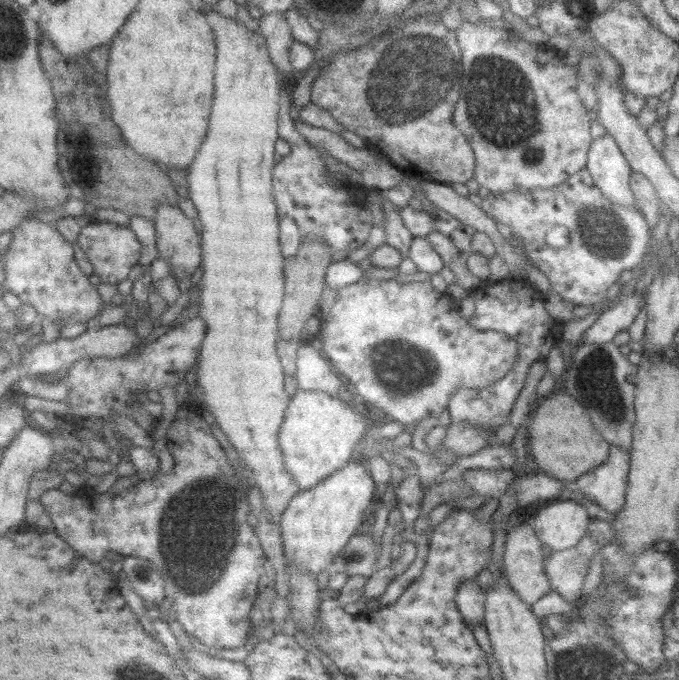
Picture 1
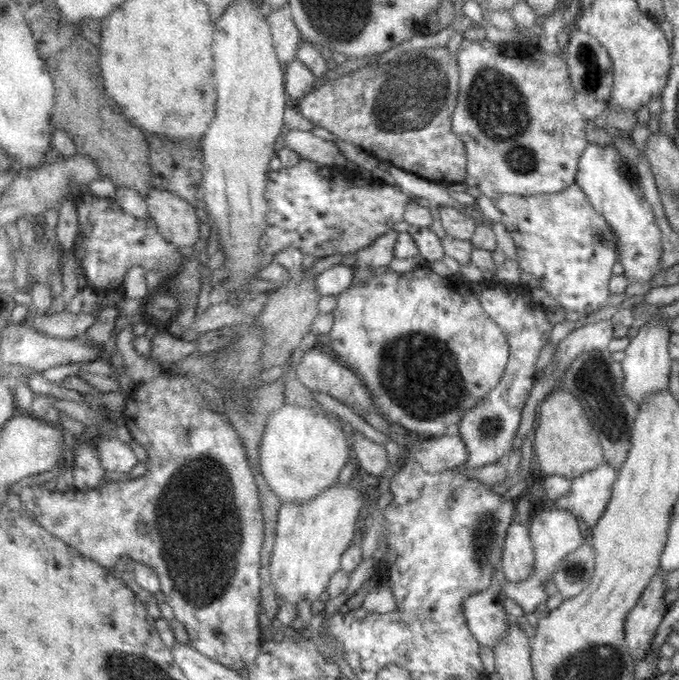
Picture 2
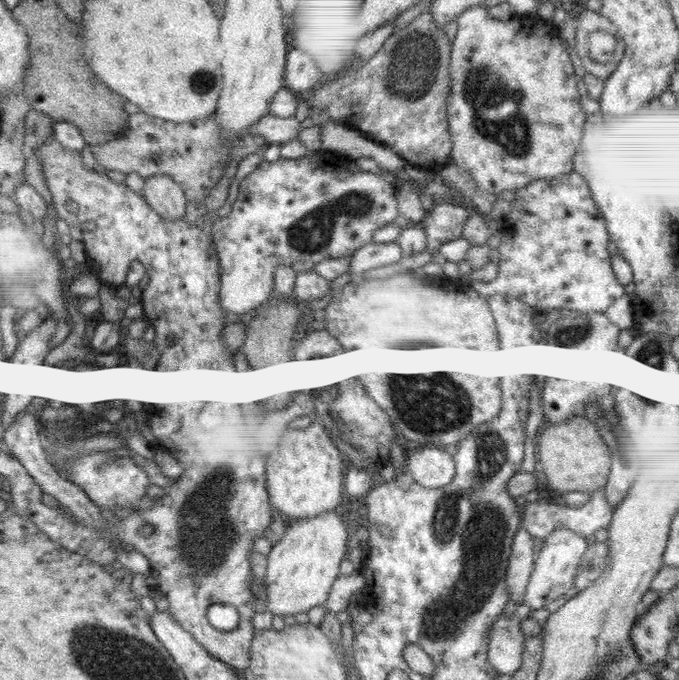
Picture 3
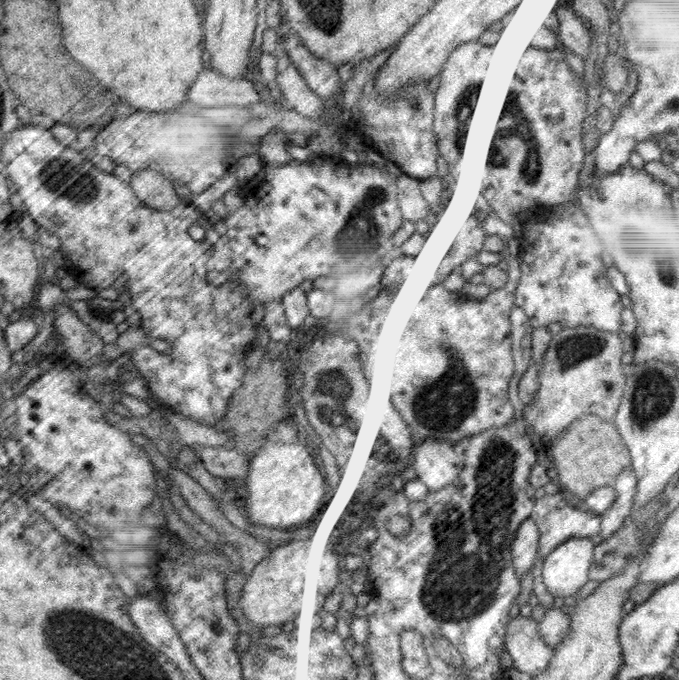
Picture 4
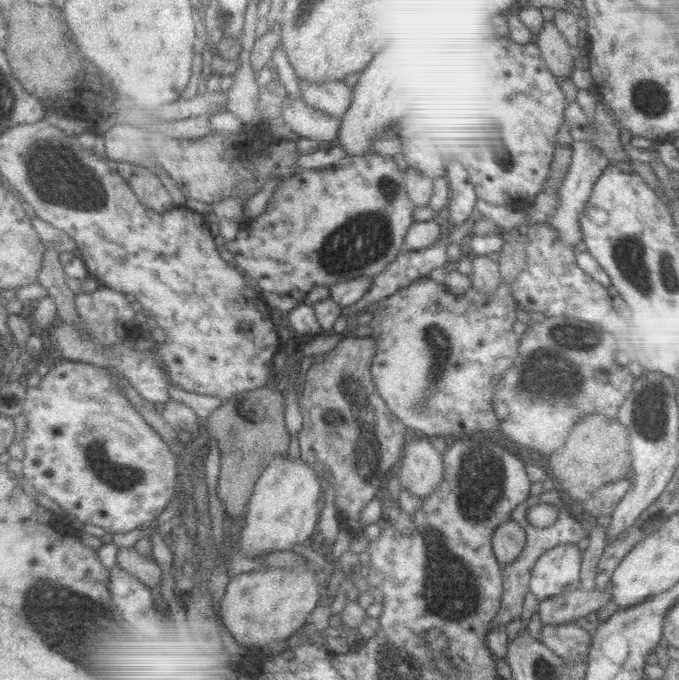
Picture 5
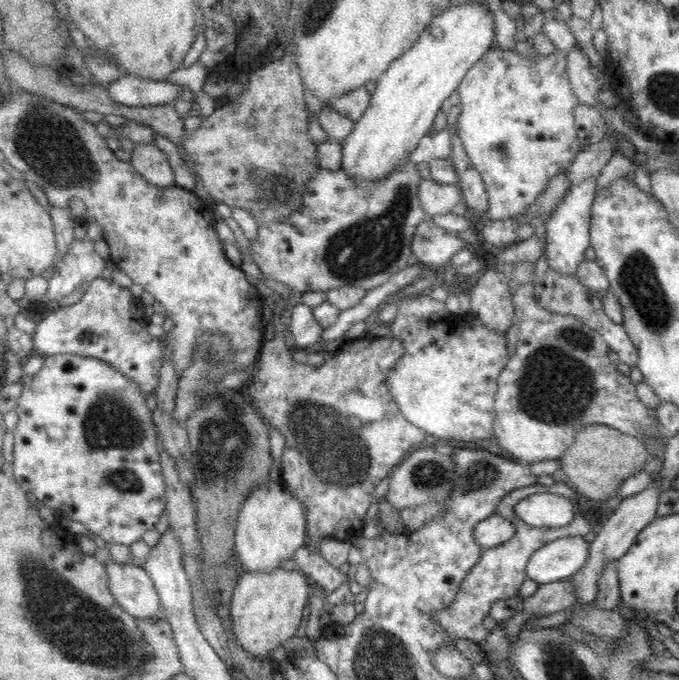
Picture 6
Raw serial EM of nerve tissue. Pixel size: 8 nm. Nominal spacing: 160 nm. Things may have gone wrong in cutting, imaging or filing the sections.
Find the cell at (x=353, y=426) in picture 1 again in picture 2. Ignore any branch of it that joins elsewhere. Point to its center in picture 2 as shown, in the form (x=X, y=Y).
(x=302, y=451)

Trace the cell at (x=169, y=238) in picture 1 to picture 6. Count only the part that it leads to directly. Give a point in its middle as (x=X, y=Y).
(x=148, y=160)

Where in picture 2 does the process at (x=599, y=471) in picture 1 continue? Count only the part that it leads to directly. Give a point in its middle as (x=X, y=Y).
(x=588, y=495)

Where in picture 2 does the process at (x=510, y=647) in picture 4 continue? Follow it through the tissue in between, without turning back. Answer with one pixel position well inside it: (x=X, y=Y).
(x=486, y=619)

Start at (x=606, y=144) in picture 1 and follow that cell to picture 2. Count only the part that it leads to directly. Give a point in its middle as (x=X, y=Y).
(x=608, y=184)

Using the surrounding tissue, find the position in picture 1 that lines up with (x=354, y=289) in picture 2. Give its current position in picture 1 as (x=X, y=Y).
(x=349, y=297)

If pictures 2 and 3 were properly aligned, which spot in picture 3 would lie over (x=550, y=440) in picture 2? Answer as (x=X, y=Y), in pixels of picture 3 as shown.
(x=555, y=455)

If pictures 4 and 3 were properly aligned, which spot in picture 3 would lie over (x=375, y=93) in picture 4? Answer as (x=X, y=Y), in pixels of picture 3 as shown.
(x=386, y=77)

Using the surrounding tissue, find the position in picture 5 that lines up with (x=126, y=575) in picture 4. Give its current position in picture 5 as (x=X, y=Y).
(x=126, y=568)

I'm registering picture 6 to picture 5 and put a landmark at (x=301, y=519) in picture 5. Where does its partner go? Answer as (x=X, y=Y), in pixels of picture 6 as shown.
(x=294, y=514)

